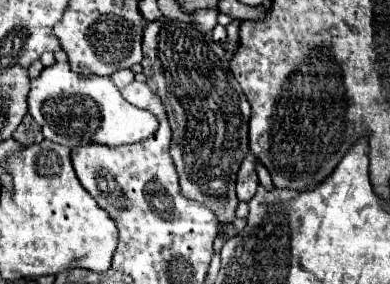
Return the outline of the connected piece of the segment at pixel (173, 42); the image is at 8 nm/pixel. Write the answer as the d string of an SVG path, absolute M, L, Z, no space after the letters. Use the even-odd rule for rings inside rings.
M178 19L152 21L146 25L142 47L142 67L144 75L148 77L146 83L162 99L172 127L170 155L180 175L182 193L214 209L222 229L224 223L232 223L236 219L234 211L238 197L234 191L234 181L240 163L250 153L250 103L230 71L230 65L224 57L224 47L214 43L210 35L200 33L192 25L186 25Z

